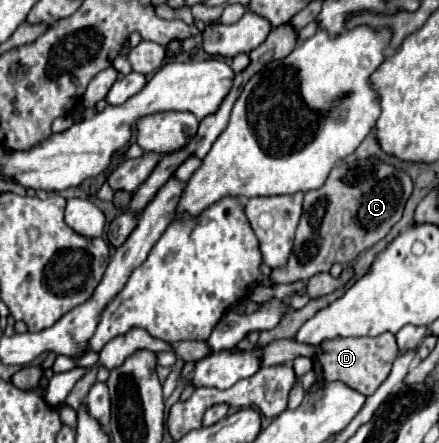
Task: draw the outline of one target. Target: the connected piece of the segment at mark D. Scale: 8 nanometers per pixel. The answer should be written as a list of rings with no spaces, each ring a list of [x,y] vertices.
[[[389,332],[379,334],[375,338],[371,336],[363,336],[363,338],[335,338],[335,340],[325,340],[321,344],[321,356],[319,362],[323,366],[323,376],[325,382],[335,382],[341,380],[343,384],[347,384],[349,388],[371,396],[389,376],[391,366],[395,356],[399,354],[397,342],[395,338],[389,338]]]

